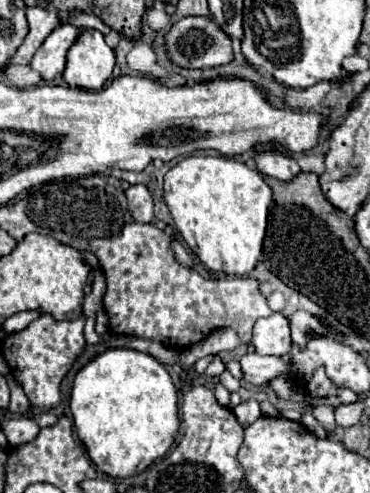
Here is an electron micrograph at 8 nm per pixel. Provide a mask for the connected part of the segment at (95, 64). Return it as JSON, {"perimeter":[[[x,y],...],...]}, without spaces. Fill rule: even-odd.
{"perimeter":[[[86,29],[68,51],[64,81],[70,87],[98,91],[112,77],[114,65],[116,57],[104,43],[104,35],[100,31]]]}

